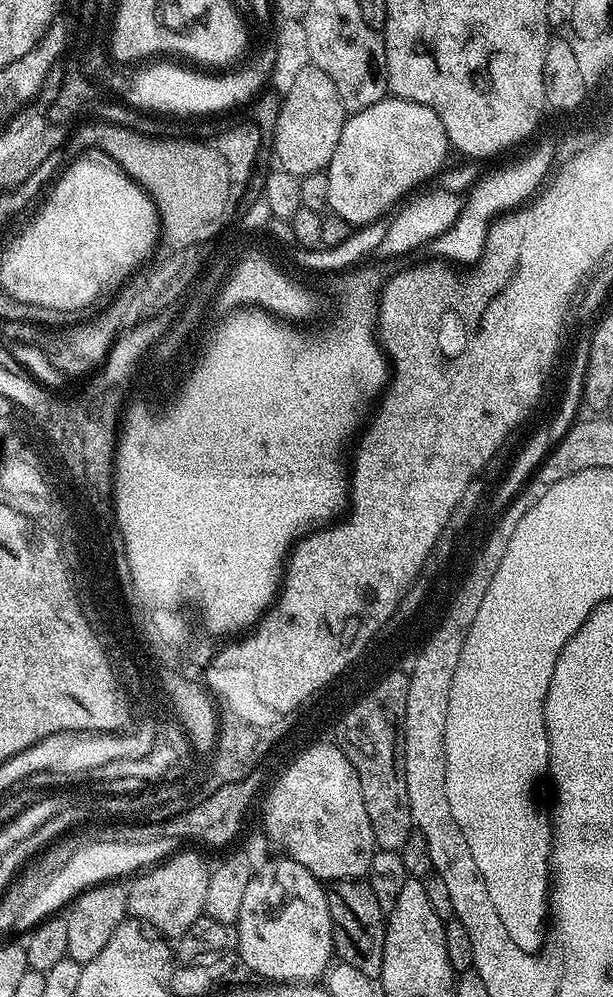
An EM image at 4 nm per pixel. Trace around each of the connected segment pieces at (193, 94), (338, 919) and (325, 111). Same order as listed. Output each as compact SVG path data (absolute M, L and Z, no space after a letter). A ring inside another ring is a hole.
M268 47L268 50L264 51L256 60L256 62L252 65L252 66L248 66L238 72L230 72L224 76L210 76L208 74L204 74L202 72L202 70L197 70L194 69L196 71L200 71L200 72L196 72L194 70L190 70L188 68L184 68L182 66L176 66L174 64L156 64L156 63L160 63L160 62L154 62L151 64L154 64L152 66L148 66L144 69L142 69L132 80L129 88L128 88L128 92L126 94L125 101L132 107L136 108L136 109L144 109L145 111L148 112L159 112L158 110L162 111L162 112L182 112L184 114L210 114L212 112L222 112L224 110L228 110L236 105L238 105L239 103L242 104L245 102L245 104L248 101L251 101L262 89L263 86L269 81L269 75L272 71L273 68L273 64L276 60L276 50L275 47Z
M341 880L333 883L327 889L328 909L332 919L332 946L337 957L340 956L356 972L361 972L361 977L379 977L382 970L382 954L384 953L384 926L386 923L386 913L382 906L378 906L378 898L374 898L374 890L366 882L355 880Z
M314 63L307 64L295 76L290 90L283 93L280 102L278 126L272 139L275 159L280 159L279 167L299 177L325 171L330 158L334 158L334 150L338 150L345 119L344 103L338 94L338 86L330 82L330 74L318 70Z

